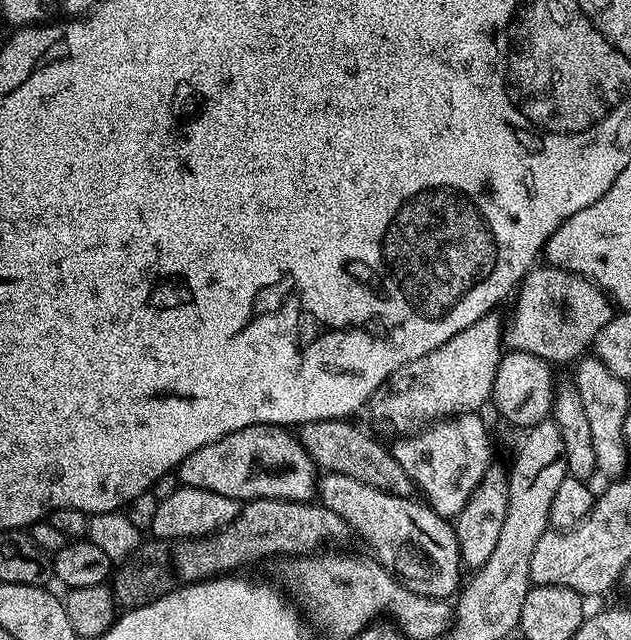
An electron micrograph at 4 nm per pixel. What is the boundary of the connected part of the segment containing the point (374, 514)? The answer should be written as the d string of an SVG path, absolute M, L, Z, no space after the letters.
M323 472L318 477L317 496L324 506L333 510L333 514L337 514L347 523L352 533L360 532L371 543L372 550L370 551L374 559L378 560L400 584L413 590L413 594L447 600L460 591L459 579L465 575L465 569L457 534L454 527L426 503L418 504L418 499L410 496L385 494L373 486L365 486L365 482L357 482L357 478L349 478L346 474L333 474L332 472Z

